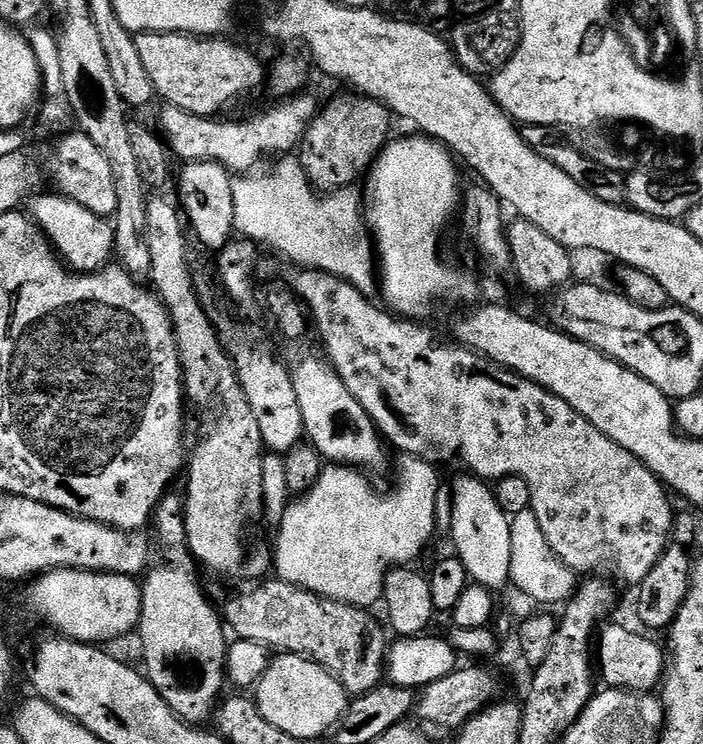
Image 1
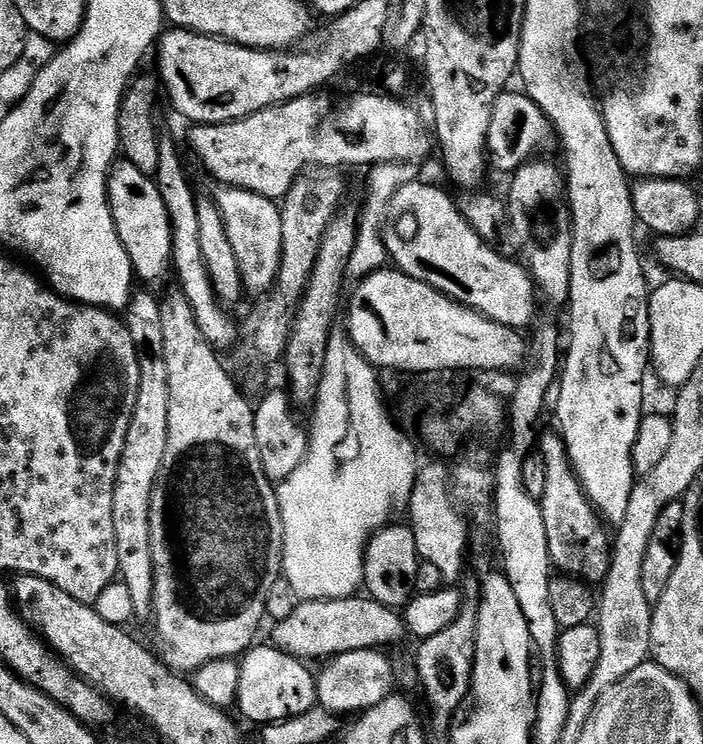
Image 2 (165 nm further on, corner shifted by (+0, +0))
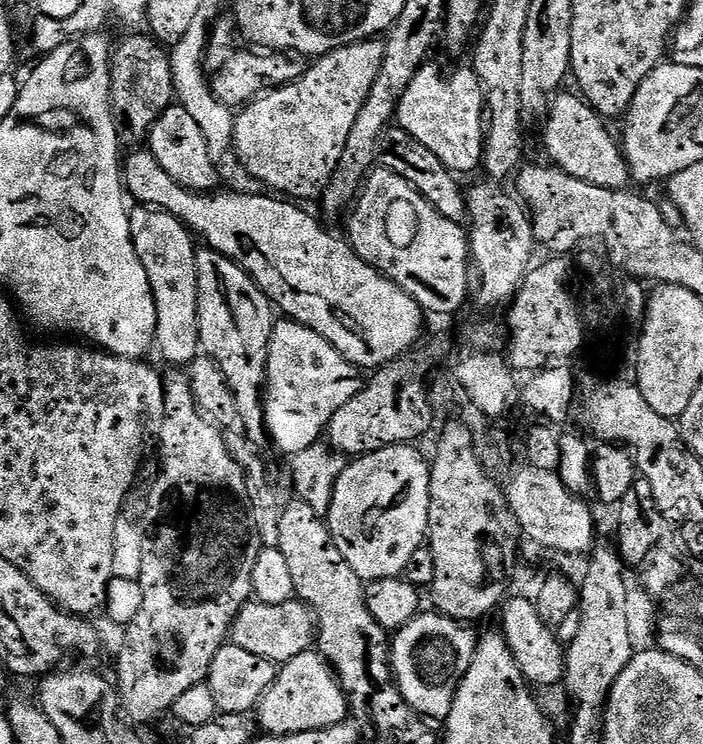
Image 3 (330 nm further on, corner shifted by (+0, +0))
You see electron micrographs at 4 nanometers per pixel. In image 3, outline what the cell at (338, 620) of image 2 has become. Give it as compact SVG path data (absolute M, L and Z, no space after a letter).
M294 598L278 604L249 602L235 620L230 638L250 654L283 666L313 647L316 640L315 616L307 605Z

